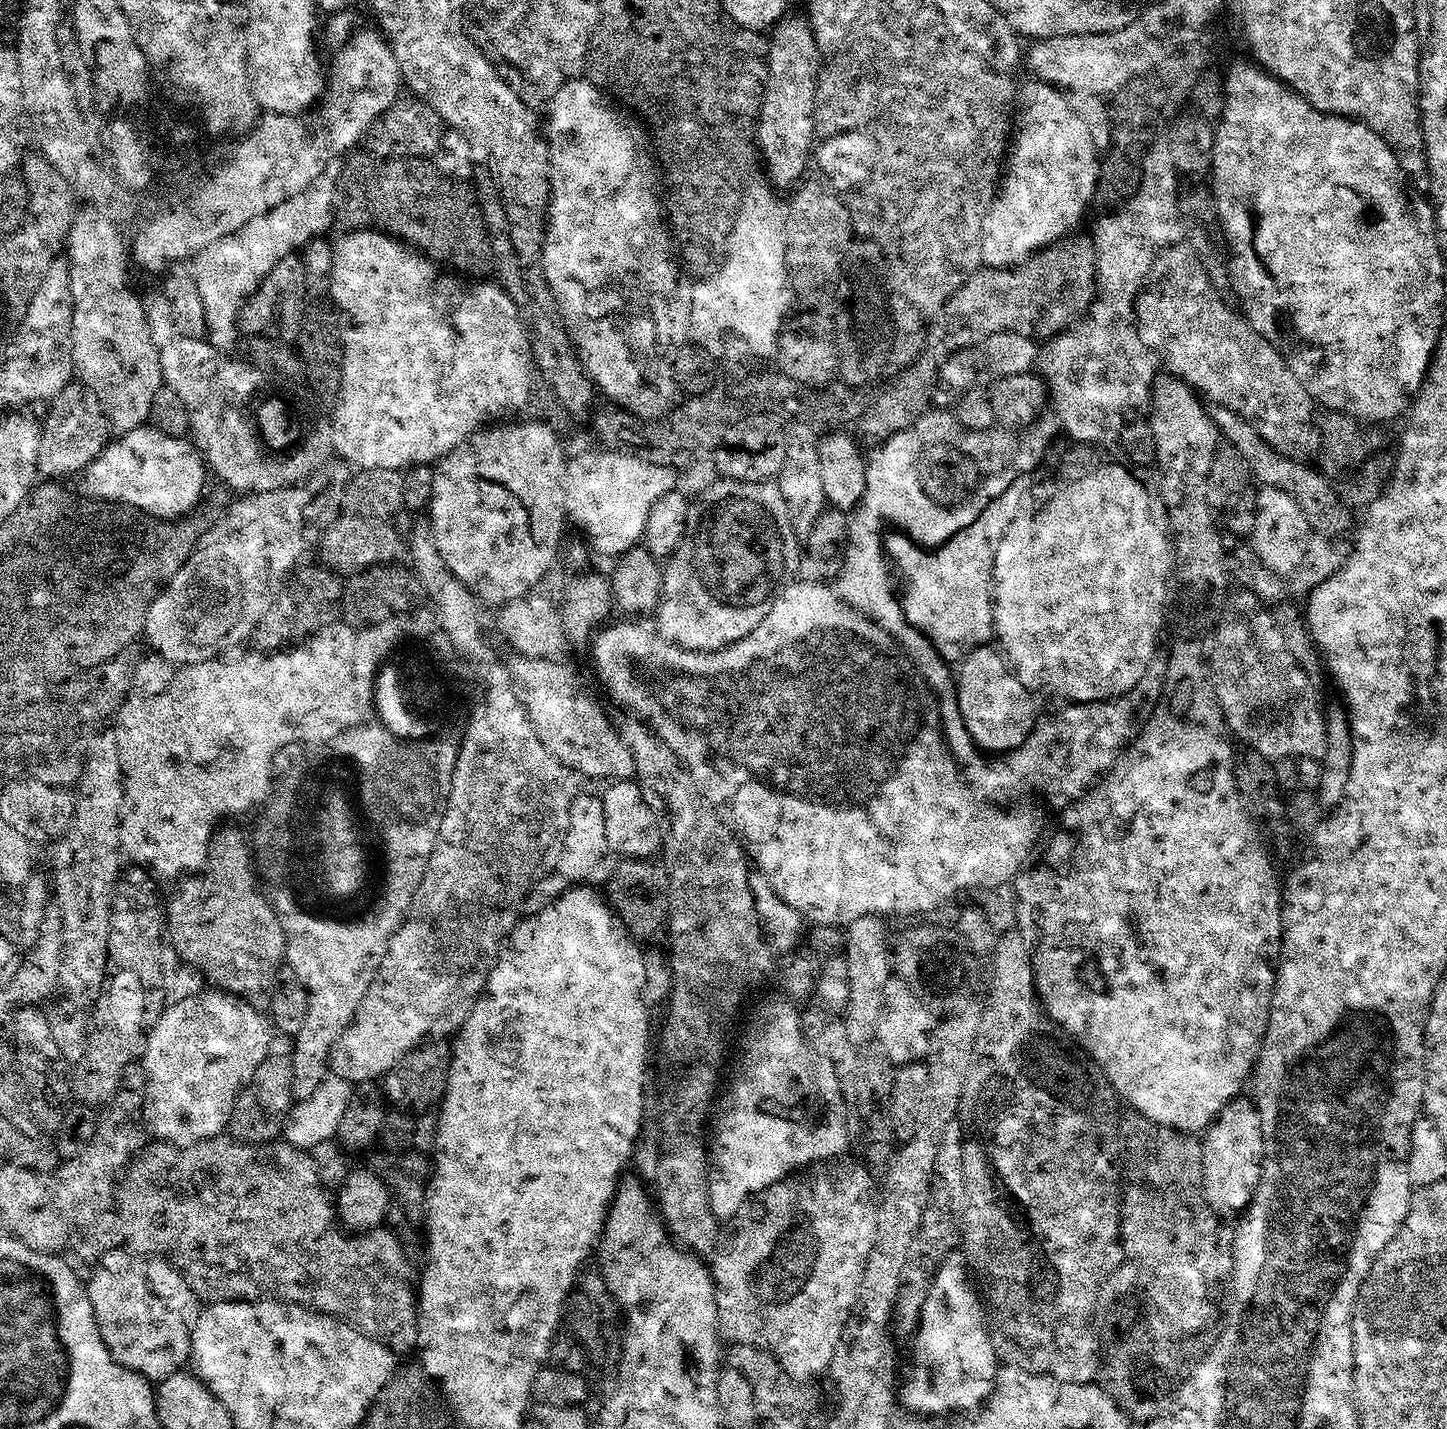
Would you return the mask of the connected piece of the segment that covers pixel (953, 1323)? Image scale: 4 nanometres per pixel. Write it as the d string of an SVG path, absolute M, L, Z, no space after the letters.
M949 1258L937 1270L922 1306L919 1327L910 1340L912 1361L904 1372L904 1385L898 1388L899 1403L901 1400L908 1408L976 1410L992 1393L998 1361L986 1323L986 1308L977 1289L967 1284L965 1265L957 1260Z

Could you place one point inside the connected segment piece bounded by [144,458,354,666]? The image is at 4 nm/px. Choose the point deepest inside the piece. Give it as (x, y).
(215, 601)

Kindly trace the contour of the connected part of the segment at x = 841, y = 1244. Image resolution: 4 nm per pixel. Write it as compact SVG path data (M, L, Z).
M833 1158L831 1160L825 1160L823 1162L817 1162L807 1165L803 1170L797 1170L790 1176L784 1177L784 1179L774 1182L770 1186L766 1186L766 1190L761 1192L755 1192L754 1195L748 1197L748 1199L742 1202L742 1206L730 1217L729 1220L723 1225L720 1238L716 1241L716 1251L711 1253L710 1256L710 1271L712 1273L712 1281L716 1283L716 1301L718 1302L718 1322L720 1323L720 1331L729 1341L738 1343L748 1343L750 1346L764 1348L781 1364L782 1370L798 1381L811 1381L819 1374L827 1373L828 1363L830 1358L834 1354L834 1346L838 1346L838 1338L842 1334L844 1329L844 1323L846 1318L850 1314L850 1306L854 1306L854 1294L858 1294L858 1282L860 1281L860 1275L862 1270L866 1266L866 1258L870 1254L870 1246L874 1242L874 1226L876 1225L876 1209L878 1207L878 1188L872 1185L872 1176L859 1164L856 1160L844 1160L845 1158Z

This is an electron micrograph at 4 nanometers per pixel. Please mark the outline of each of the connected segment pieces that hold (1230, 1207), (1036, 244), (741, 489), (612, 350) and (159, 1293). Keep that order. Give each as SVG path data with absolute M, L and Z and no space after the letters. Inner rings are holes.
M1244 1094L1237 1095L1235 1098L1228 1101L1228 1105L1222 1109L1219 1114L1212 1119L1212 1123L1208 1125L1202 1136L1204 1146L1204 1157L1202 1158L1202 1174L1204 1175L1204 1193L1206 1194L1206 1202L1218 1213L1221 1217L1227 1218L1231 1212L1237 1214L1243 1213L1248 1205L1252 1203L1252 1195L1255 1194L1257 1186L1260 1184L1260 1171L1264 1168L1264 1135L1262 1134L1262 1118L1257 1110L1255 1103L1251 1099L1248 1100Z
M1035 78L1029 79L1029 84L1022 88L1018 96L1018 127L1014 132L1014 139L1010 144L1010 151L1006 156L1006 167L1002 172L1002 179L998 185L998 191L990 210L986 214L986 222L982 222L982 254L981 261L990 268L1006 268L1014 264L1019 264L1021 260L1025 260L1027 256L1031 256L1034 252L1039 252L1045 248L1047 244L1053 244L1055 240L1061 239L1073 231L1072 228L1084 216L1084 211L1088 208L1088 203L1093 203L1096 195L1096 178L1100 174L1100 160L1096 156L1097 137L1093 136L1089 121L1083 120L1078 113L1072 109L1072 104L1067 100L1065 93L1057 88L1054 84L1046 84L1042 80Z
M723 478L717 479L717 481L717 484L710 485L691 505L688 525L684 531L682 542L675 554L667 557L666 563L663 565L664 589L660 595L660 604L656 607L654 613L654 621L656 620L654 628L655 631L659 632L662 639L691 652L714 652L717 648L724 648L735 640L741 640L746 634L750 634L754 630L754 626L758 626L758 622L762 622L762 618L766 618L766 614L770 614L770 606L774 606L778 594L782 594L784 587L797 579L798 573L796 571L800 568L800 560L802 564L802 544L790 522L790 514L786 510L786 502L782 498L779 483L767 480L762 482L738 482L737 480Z
M577 78L565 82L562 90L558 90L558 94L554 94L554 98L547 105L546 139L548 142L548 187L550 191L544 230L544 247L542 248L540 261L544 267L544 277L550 286L552 297L556 303L557 317L564 323L564 329L567 330L568 337L572 340L578 358L585 370L588 371L588 376L592 379L593 385L599 391L601 388L608 395L605 397L611 403L619 404L627 412L645 418L655 418L664 415L668 411L673 403L672 395L677 395L678 392L672 377L672 363L690 336L692 284L689 277L682 271L681 265L674 255L674 240L670 235L665 213L662 211L662 196L658 191L658 168L654 163L649 141L646 139L646 129L635 115L629 114L627 111L624 111L625 113L619 112L619 110L624 111L586 78Z
M119 1247L97 1260L91 1272L92 1277L87 1277L86 1280L90 1306L94 1306L94 1318L102 1334L102 1343L108 1347L112 1358L122 1367L142 1374L153 1382L181 1371L190 1360L192 1331L196 1319L200 1317L202 1304L184 1281L184 1276L175 1263L164 1258L137 1256L136 1253Z

